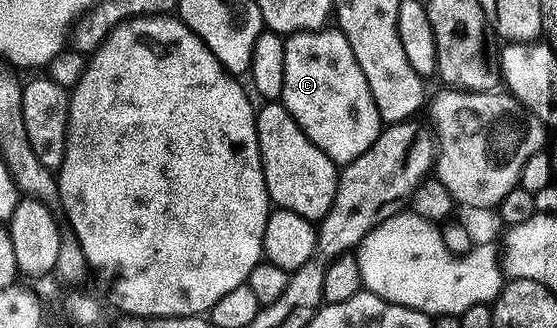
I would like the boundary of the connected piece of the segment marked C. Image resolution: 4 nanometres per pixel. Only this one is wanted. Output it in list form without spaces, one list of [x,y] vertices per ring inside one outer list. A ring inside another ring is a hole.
[[[327,27],[313,33],[291,33],[285,38],[284,47],[284,87],[281,102],[296,119],[296,123],[332,159],[334,164],[344,167],[352,159],[364,155],[372,143],[382,134],[384,122],[380,111],[376,111],[376,99],[372,99],[372,91],[368,91],[368,79],[364,79],[364,71],[360,71],[360,63],[356,63],[356,55],[352,55],[352,47],[348,47],[348,39],[337,28]]]

